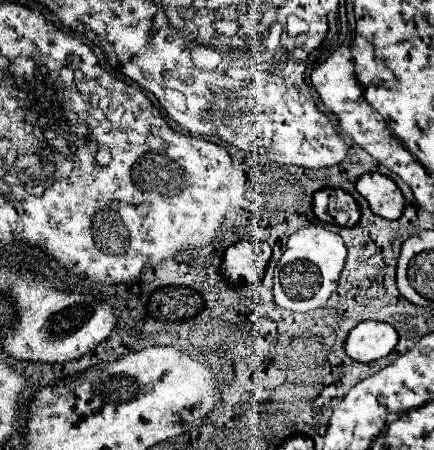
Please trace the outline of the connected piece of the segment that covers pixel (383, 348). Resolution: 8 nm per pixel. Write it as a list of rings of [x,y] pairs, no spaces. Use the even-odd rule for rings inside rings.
[[[365,320],[357,324],[347,336],[345,350],[353,360],[371,362],[387,356],[399,340],[399,332],[387,322]]]

